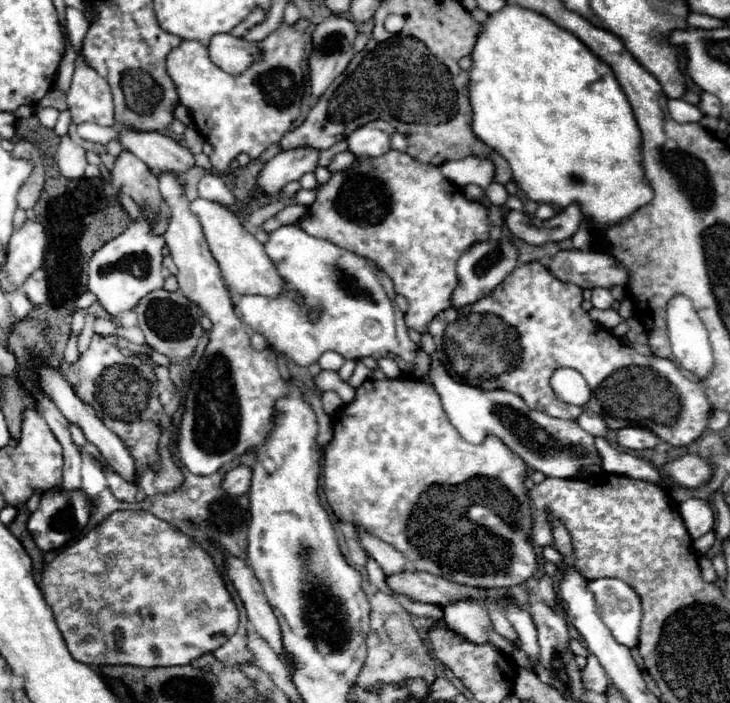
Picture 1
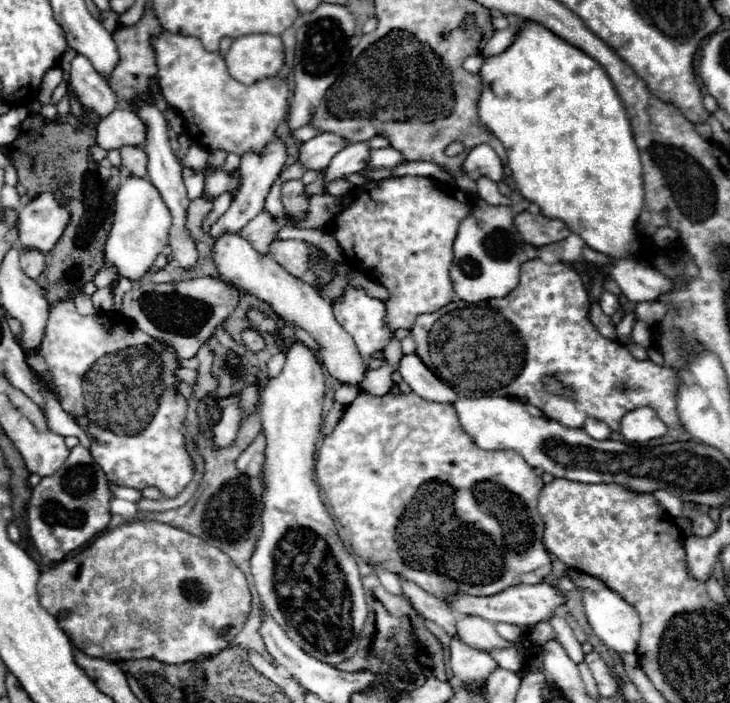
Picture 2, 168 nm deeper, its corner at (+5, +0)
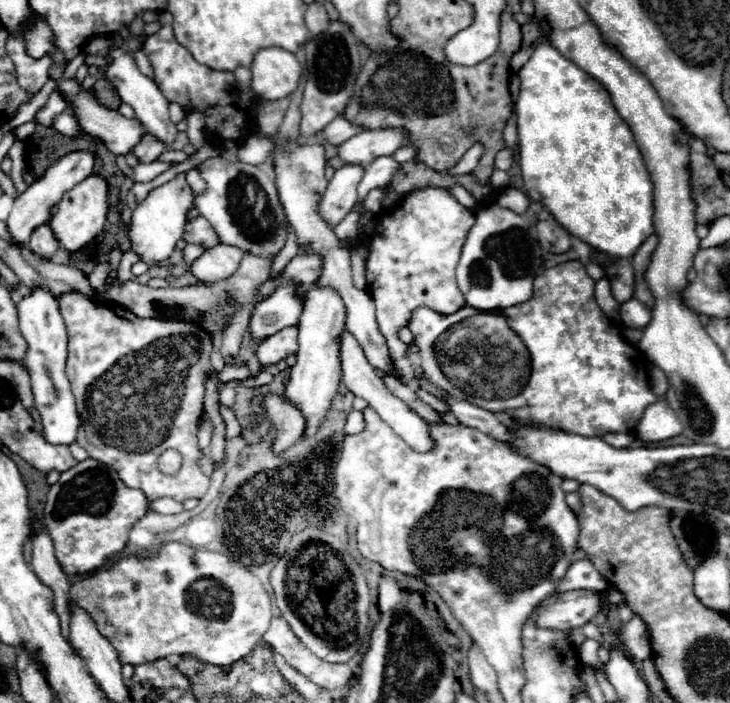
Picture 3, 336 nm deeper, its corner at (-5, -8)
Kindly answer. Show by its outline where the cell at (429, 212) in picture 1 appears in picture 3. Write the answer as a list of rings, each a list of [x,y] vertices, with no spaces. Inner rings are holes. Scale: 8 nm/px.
[[[416,188],[410,194],[406,194],[386,216],[380,214],[376,220],[376,226],[370,232],[368,240],[368,258],[366,258],[366,282],[368,290],[376,302],[376,322],[380,326],[382,336],[386,338],[386,346],[394,364],[396,378],[402,384],[410,384],[416,378],[416,368],[408,354],[408,344],[404,344],[398,338],[398,330],[408,326],[408,320],[412,312],[420,306],[426,306],[438,314],[454,314],[456,310],[464,308],[464,296],[456,284],[456,264],[460,258],[462,244],[466,240],[468,230],[474,224],[474,212],[462,206],[448,190],[444,188]]]

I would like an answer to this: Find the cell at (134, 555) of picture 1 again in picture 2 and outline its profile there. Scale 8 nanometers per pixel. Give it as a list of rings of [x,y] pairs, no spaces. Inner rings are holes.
[[[148,520],[104,532],[78,556],[50,566],[40,576],[38,594],[40,604],[58,620],[76,648],[114,662],[156,658],[166,664],[184,664],[214,656],[242,630],[252,604],[244,572],[220,548],[180,528]]]

